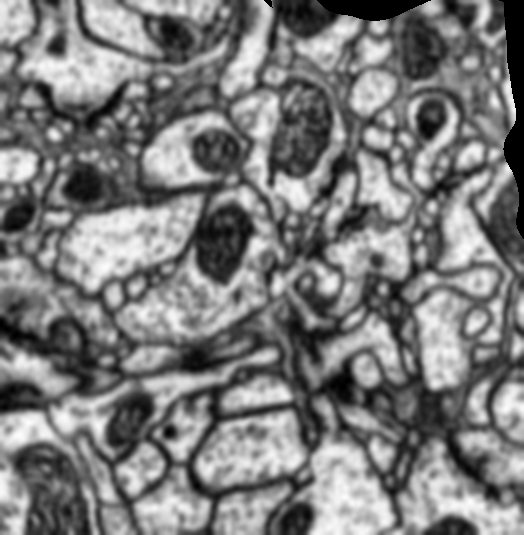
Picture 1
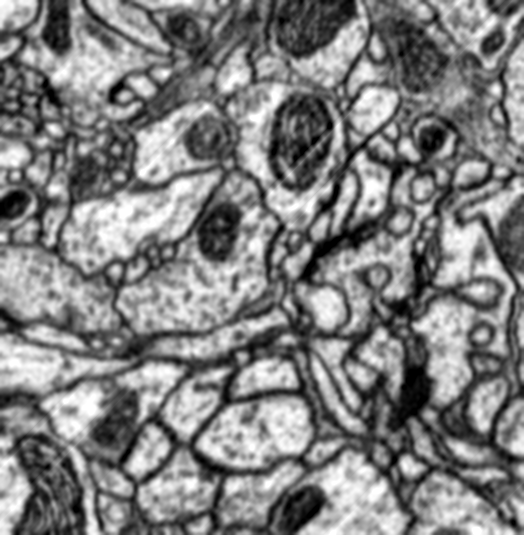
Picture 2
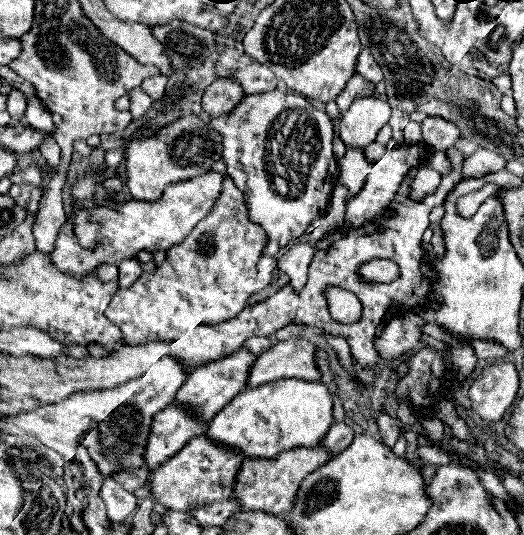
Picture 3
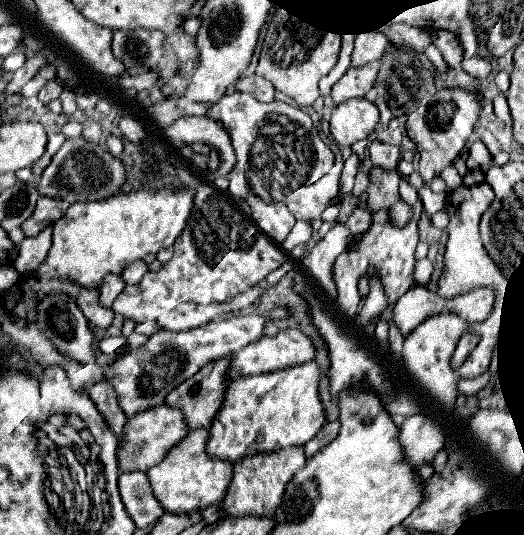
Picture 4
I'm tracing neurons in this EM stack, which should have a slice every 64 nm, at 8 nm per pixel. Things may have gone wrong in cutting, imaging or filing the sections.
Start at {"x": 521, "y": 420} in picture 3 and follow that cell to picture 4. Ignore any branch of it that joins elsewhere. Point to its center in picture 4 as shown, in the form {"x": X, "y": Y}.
{"x": 504, "y": 445}

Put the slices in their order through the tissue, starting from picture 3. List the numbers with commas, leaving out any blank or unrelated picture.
3, 2, 1, 4

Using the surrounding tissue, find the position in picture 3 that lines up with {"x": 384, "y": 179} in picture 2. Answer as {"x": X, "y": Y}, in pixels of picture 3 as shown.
{"x": 392, "y": 170}

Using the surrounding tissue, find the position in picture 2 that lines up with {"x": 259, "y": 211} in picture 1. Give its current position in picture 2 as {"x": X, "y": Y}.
{"x": 257, "y": 198}

